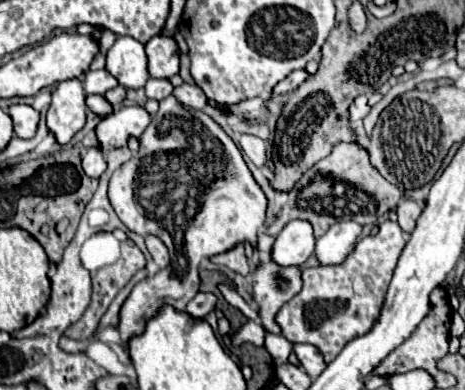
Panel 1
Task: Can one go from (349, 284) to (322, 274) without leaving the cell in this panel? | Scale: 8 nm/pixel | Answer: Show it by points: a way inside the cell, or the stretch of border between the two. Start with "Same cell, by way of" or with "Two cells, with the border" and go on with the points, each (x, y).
Same cell, by way of (332, 285)

